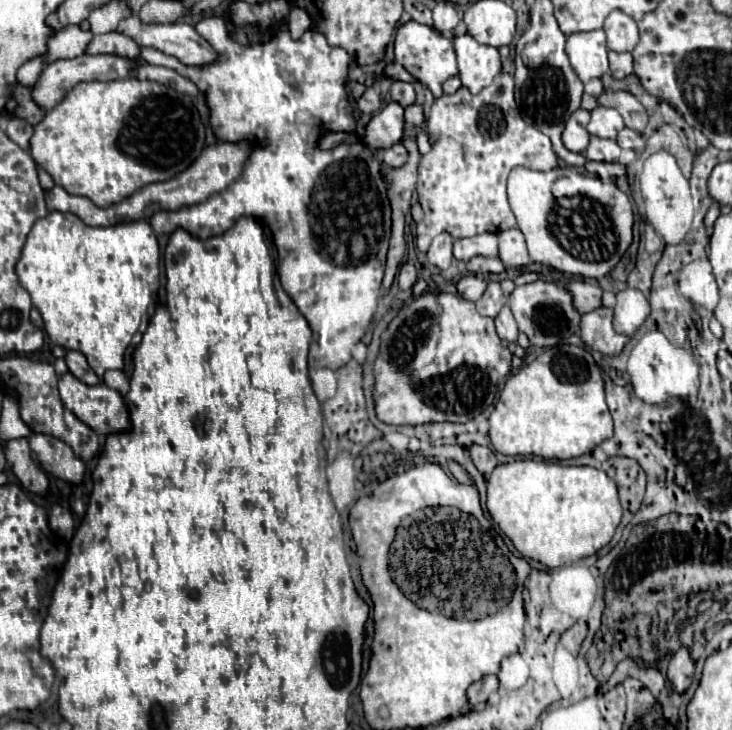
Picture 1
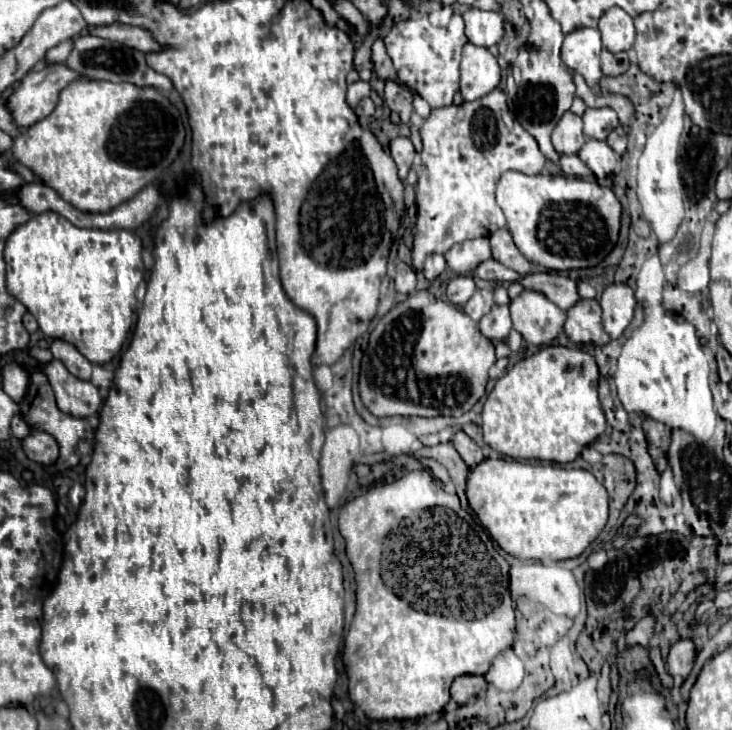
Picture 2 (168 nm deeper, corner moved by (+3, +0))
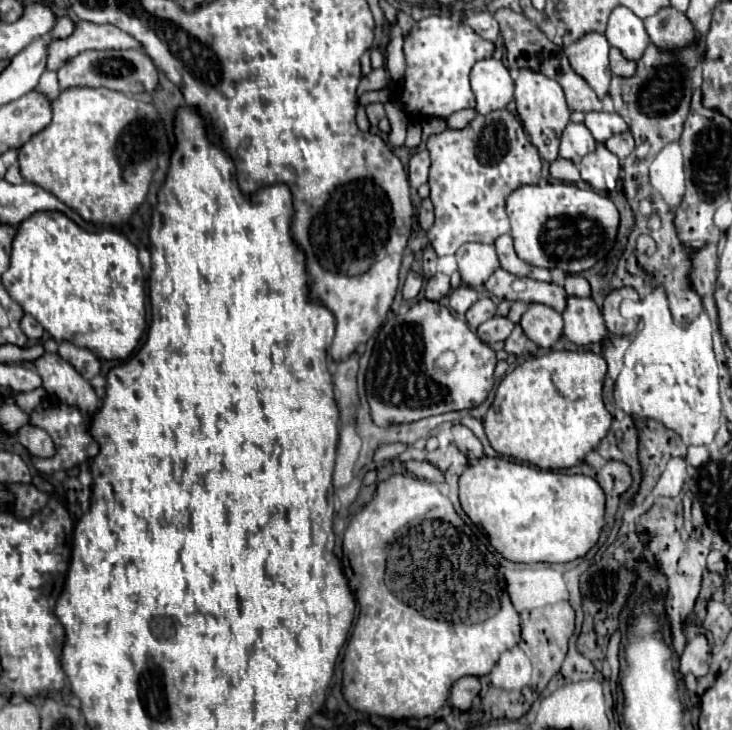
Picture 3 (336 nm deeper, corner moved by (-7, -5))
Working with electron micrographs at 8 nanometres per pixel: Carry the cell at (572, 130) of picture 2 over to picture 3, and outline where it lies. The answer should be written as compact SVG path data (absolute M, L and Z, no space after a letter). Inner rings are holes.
M569 122L567 128L563 130L563 136L561 136L559 156L579 164L585 154L595 150L595 146L597 146L597 142L595 142L595 138L591 136L591 132L587 130L585 124Z

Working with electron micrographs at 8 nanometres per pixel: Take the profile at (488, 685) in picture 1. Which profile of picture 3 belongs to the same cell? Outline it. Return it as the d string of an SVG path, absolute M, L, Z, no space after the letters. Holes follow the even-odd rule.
M463 676L453 684L449 704L457 710L467 712L467 710L471 710L471 702L479 692L481 692L479 678L477 676Z

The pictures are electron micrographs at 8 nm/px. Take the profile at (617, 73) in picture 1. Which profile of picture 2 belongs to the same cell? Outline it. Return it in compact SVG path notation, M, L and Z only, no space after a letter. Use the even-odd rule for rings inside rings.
M607 49L601 51L601 69L605 75L621 75L629 69L627 53L611 53Z

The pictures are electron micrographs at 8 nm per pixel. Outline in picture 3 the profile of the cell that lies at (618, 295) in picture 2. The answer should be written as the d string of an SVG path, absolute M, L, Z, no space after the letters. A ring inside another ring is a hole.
M619 288L619 290L611 290L605 298L605 304L603 304L605 324L607 324L609 332L615 336L627 336L637 328L637 318L625 320L619 312L619 306L625 298L639 298L639 296L633 288Z

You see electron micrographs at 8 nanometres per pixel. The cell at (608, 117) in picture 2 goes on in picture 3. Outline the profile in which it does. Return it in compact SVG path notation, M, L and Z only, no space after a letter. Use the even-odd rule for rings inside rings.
M587 112L585 126L591 130L597 142L607 142L607 138L611 138L613 134L625 132L629 128L617 112Z

